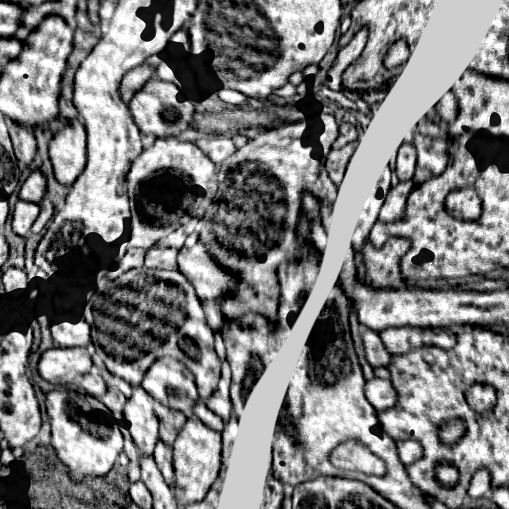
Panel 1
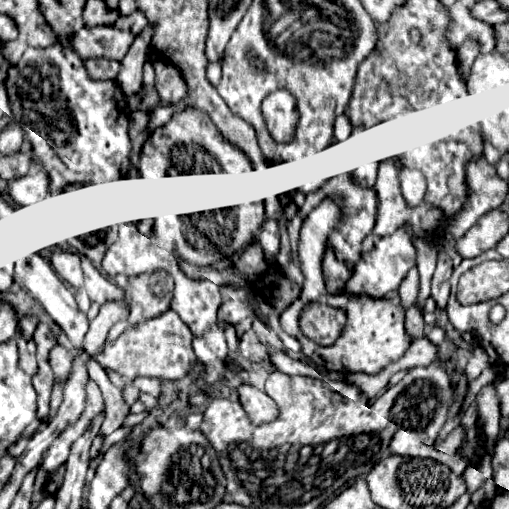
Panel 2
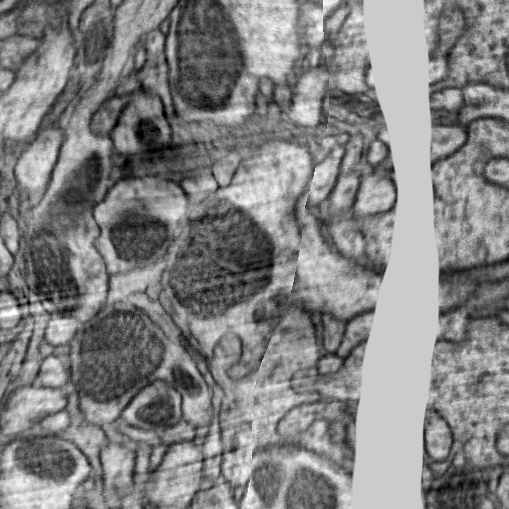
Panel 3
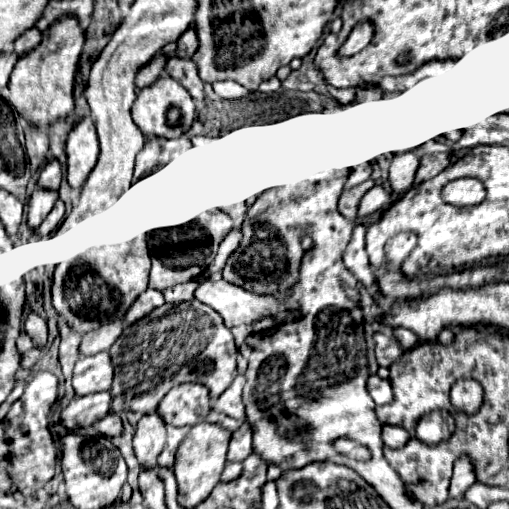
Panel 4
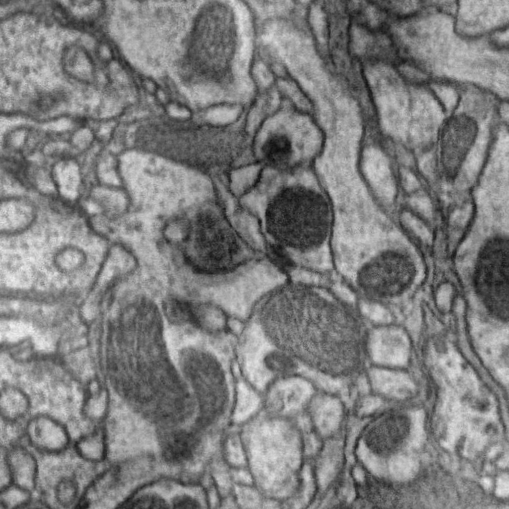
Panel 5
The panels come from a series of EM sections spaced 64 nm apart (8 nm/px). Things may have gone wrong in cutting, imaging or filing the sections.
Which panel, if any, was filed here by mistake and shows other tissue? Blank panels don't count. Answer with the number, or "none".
2

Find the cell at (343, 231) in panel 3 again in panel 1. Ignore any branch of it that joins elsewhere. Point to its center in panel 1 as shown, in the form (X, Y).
(383, 267)

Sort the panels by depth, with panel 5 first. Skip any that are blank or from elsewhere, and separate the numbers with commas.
5, 4, 1, 3

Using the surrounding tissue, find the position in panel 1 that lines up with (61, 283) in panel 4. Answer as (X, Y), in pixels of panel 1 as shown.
(44, 252)

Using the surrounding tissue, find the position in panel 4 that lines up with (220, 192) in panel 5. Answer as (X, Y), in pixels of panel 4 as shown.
(254, 214)

